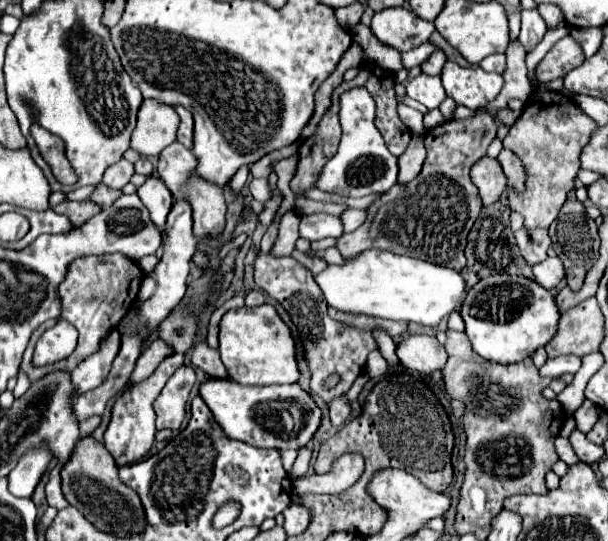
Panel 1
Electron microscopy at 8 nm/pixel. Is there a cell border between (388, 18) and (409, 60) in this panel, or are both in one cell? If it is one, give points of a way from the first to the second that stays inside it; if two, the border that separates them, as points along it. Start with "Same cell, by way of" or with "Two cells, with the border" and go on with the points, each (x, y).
Two cells, with the border (402, 54), (404, 52), (411, 51), (411, 49), (415, 49), (415, 47), (419, 47), (419, 45), (423, 45), (423, 43), (430, 42)

